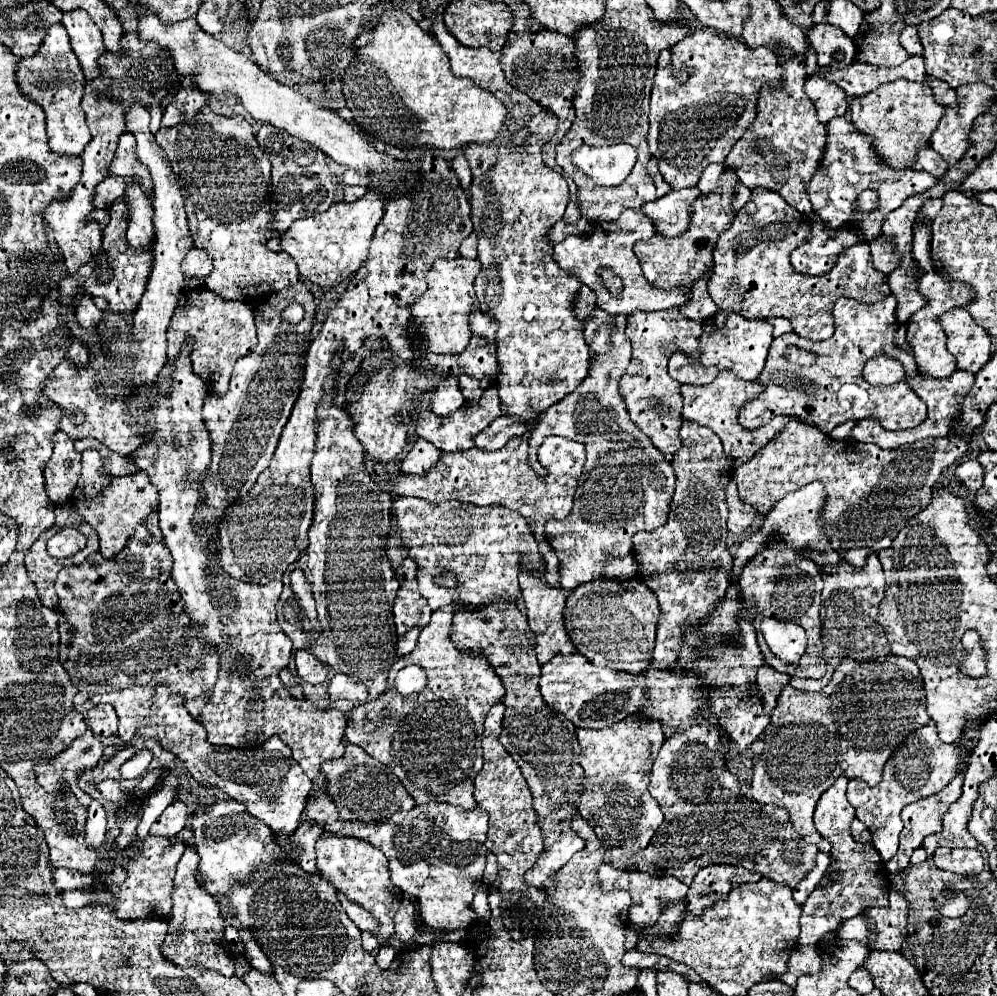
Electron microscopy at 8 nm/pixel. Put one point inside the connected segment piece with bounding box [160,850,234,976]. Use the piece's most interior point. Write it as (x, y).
(194, 938)

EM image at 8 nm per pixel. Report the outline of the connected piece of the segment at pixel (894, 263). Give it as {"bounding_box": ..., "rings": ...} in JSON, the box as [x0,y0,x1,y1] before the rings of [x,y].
{"bounding_box":[868,234,900,276],"rings":[[[884,234],[874,238],[874,240],[868,240],[868,244],[870,244],[870,254],[872,254],[874,268],[878,272],[890,276],[900,266],[898,250],[892,246],[892,242]]]}

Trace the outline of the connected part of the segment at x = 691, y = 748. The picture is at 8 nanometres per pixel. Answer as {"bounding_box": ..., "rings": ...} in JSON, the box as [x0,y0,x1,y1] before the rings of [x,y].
{"bounding_box":[612,722,818,888],"rings":[[[694,722],[686,732],[674,734],[664,742],[660,748],[654,766],[652,766],[652,780],[650,780],[650,794],[656,798],[664,812],[664,822],[648,848],[644,852],[624,858],[622,850],[612,850],[612,864],[616,868],[624,870],[638,870],[648,874],[668,874],[678,878],[684,884],[690,884],[696,876],[696,872],[710,864],[730,864],[730,866],[742,866],[750,872],[758,872],[764,878],[770,878],[778,884],[786,884],[794,888],[804,874],[808,874],[816,866],[816,854],[818,848],[814,844],[806,844],[804,838],[796,834],[792,828],[790,816],[784,808],[774,804],[758,804],[756,800],[746,800],[740,796],[740,786],[734,774],[728,772],[724,754],[720,752],[720,738],[718,732],[710,730],[706,722]]]}

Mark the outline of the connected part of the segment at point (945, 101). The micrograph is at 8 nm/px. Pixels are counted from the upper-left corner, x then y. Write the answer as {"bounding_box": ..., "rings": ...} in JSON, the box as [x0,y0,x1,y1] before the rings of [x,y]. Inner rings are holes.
{"bounding_box":[928,78,958,108],"rings":[[[928,78],[928,86],[934,90],[934,100],[936,100],[938,104],[956,108],[956,104],[958,104],[958,100],[956,100],[956,90],[952,90],[946,82],[936,80],[936,78],[934,78],[934,82],[932,82],[932,78]]]}

